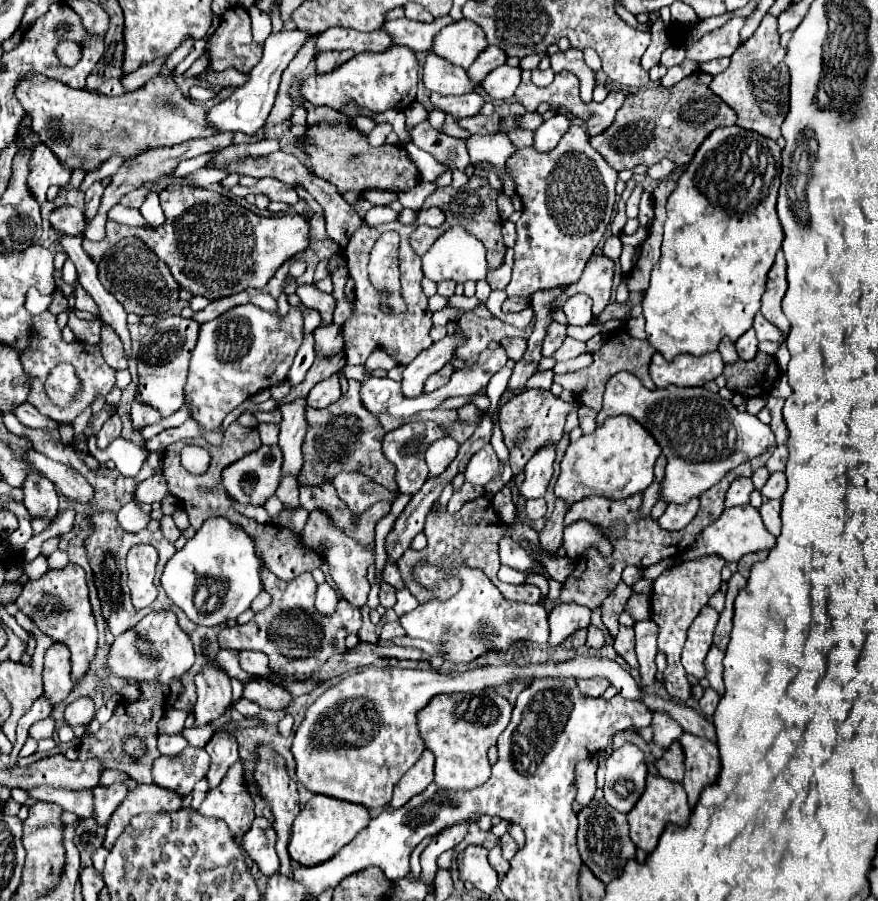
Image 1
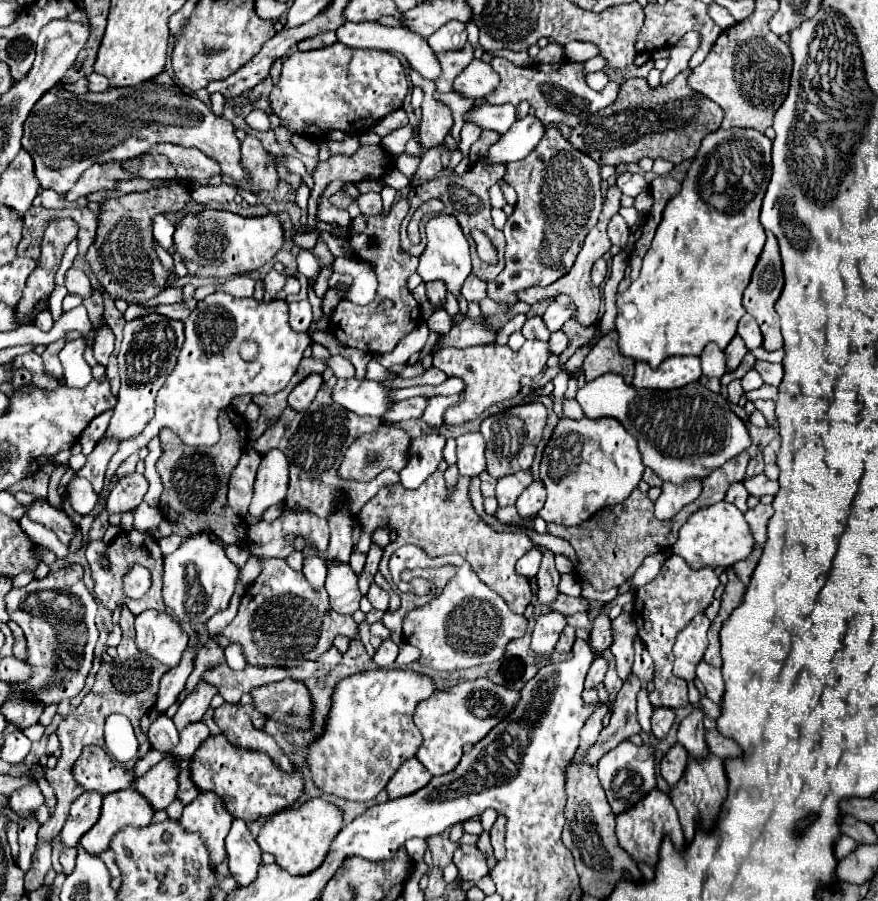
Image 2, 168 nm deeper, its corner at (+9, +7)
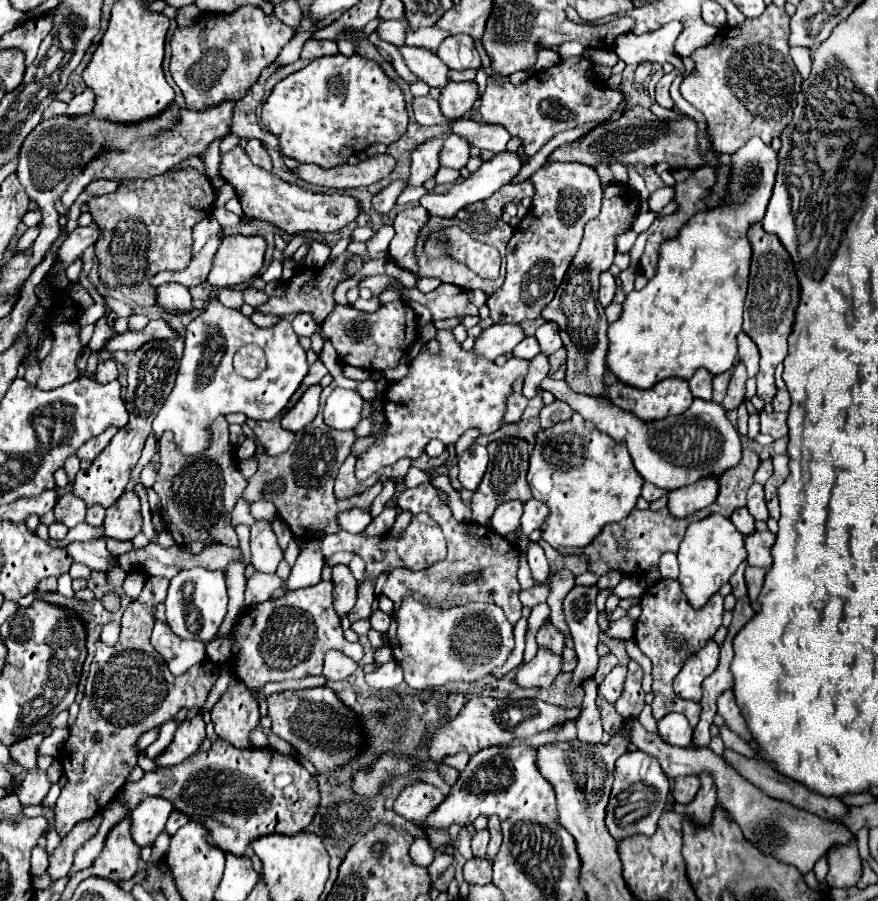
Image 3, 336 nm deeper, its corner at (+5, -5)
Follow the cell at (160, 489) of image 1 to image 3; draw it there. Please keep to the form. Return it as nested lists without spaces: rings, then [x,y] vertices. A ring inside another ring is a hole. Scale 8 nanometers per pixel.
[[[126,492],[112,508],[106,510],[104,536],[114,540],[134,540],[142,532],[140,502],[134,492]]]

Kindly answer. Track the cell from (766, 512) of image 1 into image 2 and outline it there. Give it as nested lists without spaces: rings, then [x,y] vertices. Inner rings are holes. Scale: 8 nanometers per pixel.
[[[758,504],[756,508],[750,508],[750,510],[746,512],[746,522],[750,524],[752,534],[754,534],[754,540],[756,540],[756,544],[760,544],[760,546],[766,542],[766,524],[768,524],[772,512],[774,512],[774,510],[772,510],[770,504]]]

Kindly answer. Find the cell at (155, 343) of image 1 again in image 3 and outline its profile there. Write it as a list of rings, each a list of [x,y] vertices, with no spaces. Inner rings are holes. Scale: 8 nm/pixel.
[[[172,338],[172,340],[152,340],[152,342],[144,344],[144,348],[140,348],[138,352],[130,352],[130,354],[128,352],[108,352],[108,350],[102,350],[98,354],[98,360],[112,358],[128,368],[126,404],[128,404],[128,412],[130,412],[130,422],[128,422],[128,428],[118,430],[114,440],[94,458],[92,466],[88,470],[80,470],[76,474],[72,494],[82,498],[88,504],[88,508],[94,504],[108,508],[124,494],[130,472],[136,466],[140,452],[144,448],[144,442],[152,430],[152,420],[154,420],[156,412],[160,410],[160,404],[172,390],[182,352],[184,352],[184,338]]]

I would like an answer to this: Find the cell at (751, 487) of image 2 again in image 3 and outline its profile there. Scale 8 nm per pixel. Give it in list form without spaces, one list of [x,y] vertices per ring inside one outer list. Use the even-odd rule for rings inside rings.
[[[752,484],[748,488],[748,504],[746,504],[746,508],[756,520],[768,520],[768,508],[766,508],[764,490],[762,490],[760,484]]]

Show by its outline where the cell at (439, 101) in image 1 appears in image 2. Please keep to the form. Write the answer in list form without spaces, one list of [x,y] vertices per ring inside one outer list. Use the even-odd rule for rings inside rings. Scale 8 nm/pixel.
[[[410,70],[410,82],[424,90],[420,142],[422,142],[422,146],[432,148],[432,146],[440,144],[444,140],[444,136],[450,132],[454,118],[452,118],[450,106],[434,98],[434,84],[430,80],[424,80],[418,72]]]

